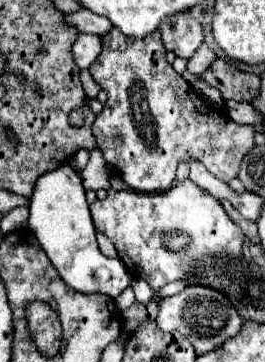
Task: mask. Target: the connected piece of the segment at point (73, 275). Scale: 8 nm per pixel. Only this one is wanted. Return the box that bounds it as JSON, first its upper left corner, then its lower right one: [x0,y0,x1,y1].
[28,164,132,298]

